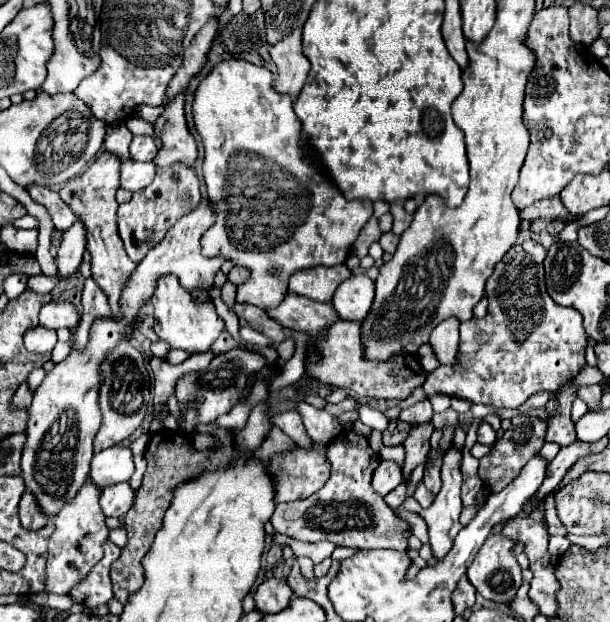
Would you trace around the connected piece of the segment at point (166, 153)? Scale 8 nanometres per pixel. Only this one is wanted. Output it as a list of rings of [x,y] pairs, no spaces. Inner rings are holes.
[[[189,88],[179,92],[165,112],[155,122],[155,136],[161,140],[161,148],[153,158],[155,166],[169,166],[171,162],[187,162],[189,166],[197,158],[195,138],[189,132],[185,118],[185,96]]]

